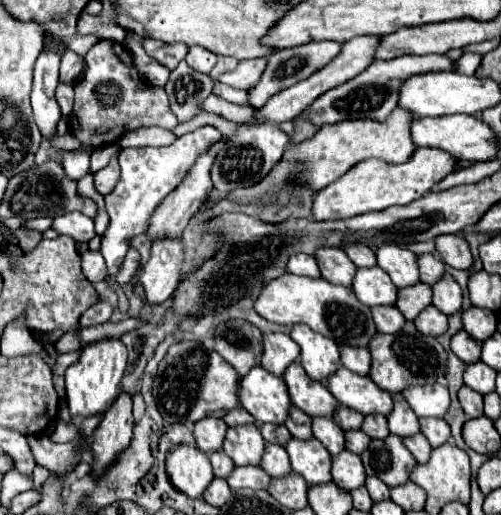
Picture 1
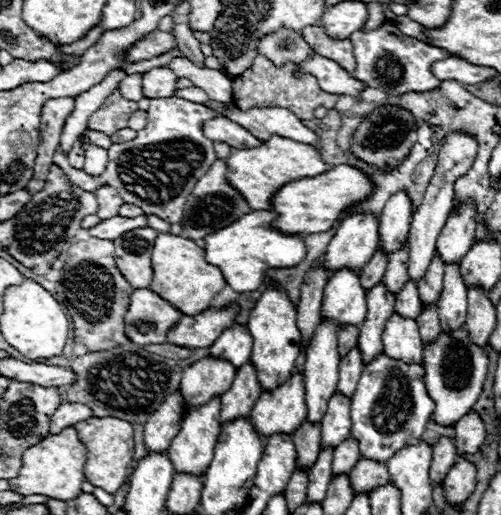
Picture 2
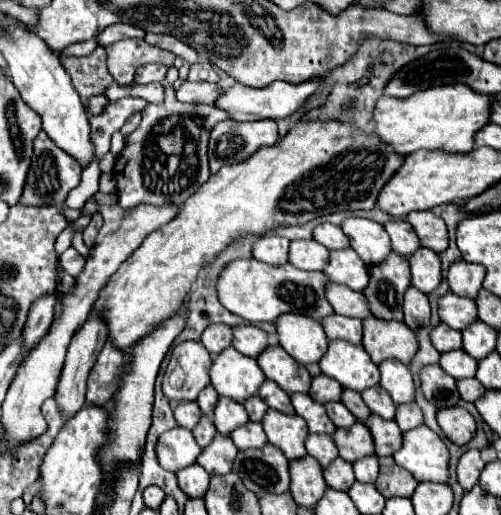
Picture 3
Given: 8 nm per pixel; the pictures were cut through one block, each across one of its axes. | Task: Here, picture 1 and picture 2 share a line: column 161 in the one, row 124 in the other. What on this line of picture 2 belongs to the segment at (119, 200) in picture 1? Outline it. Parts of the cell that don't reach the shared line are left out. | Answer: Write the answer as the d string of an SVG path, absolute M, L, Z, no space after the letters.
M176 96L152 98L150 108L148 108L146 128L140 130L134 140L114 144L108 150L108 166L104 174L100 174L98 178L72 168L68 164L67 154L60 146L56 148L54 163L64 170L64 174L74 186L86 192L94 192L100 186L112 186L114 190L118 190L124 202L142 206L146 214L154 214L174 224L182 220L184 204L194 184L216 160L212 140L208 140L202 130L202 124L214 116L216 112L212 108L194 104L194 102L176 98Z

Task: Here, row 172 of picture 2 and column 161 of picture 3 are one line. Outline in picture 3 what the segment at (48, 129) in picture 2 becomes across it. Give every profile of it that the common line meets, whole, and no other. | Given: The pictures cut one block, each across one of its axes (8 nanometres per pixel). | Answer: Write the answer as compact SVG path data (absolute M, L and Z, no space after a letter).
M146 34L146 42L148 42L148 44L154 44L154 46L160 46L160 48L164 48L164 50L168 50L168 52L184 58L184 60L190 62L190 64L194 64L194 62L198 60L196 50L192 50L192 48L186 46L182 40L170 36L170 34Z

